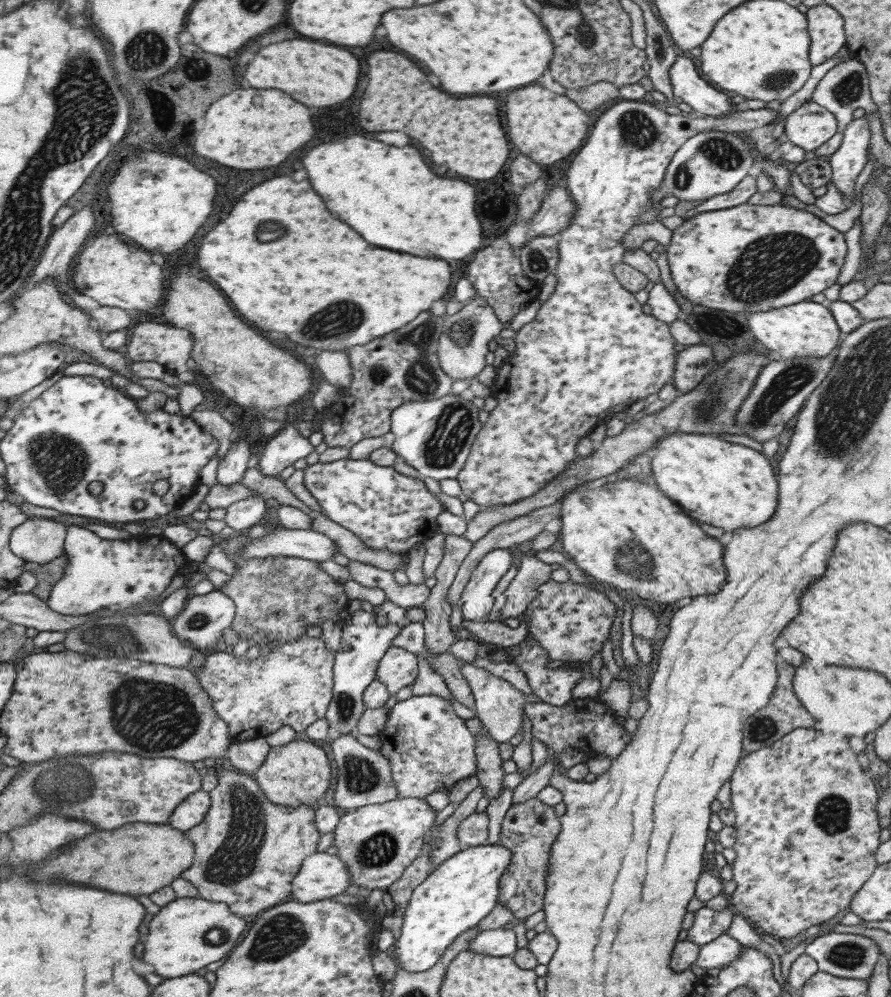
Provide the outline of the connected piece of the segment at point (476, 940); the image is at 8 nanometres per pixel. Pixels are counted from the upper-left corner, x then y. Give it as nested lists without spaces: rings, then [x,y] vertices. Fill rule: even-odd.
[[[512,929],[484,930],[477,933],[465,948],[487,956],[502,957],[516,951],[515,933]]]

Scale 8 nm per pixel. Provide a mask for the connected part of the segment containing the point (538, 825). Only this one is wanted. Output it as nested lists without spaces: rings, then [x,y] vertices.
[[[536,796],[528,798],[525,802],[512,804],[507,809],[505,816],[500,824],[501,832],[499,834],[498,844],[510,850],[509,867],[505,869],[504,874],[500,876],[498,883],[498,904],[506,906],[515,920],[523,920],[531,916],[533,912],[542,909],[542,900],[544,895],[544,876],[546,875],[546,866],[549,866],[548,852],[553,844],[554,838],[560,829],[559,817],[553,812],[553,807],[543,804]]]

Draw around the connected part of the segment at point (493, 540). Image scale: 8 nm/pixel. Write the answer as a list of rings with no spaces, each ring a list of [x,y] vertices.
[[[545,514],[539,521],[532,521],[531,518],[521,515],[494,526],[485,536],[472,543],[470,551],[459,565],[455,578],[447,590],[447,603],[450,607],[461,607],[459,600],[461,591],[468,582],[471,571],[486,552],[491,552],[496,548],[511,549],[520,542],[527,542],[535,538],[543,531],[543,525],[551,517],[550,514]]]

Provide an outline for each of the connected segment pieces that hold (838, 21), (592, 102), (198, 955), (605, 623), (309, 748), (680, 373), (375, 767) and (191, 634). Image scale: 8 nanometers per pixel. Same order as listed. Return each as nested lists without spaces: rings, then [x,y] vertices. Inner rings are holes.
[[[824,2],[809,7],[804,15],[809,35],[808,61],[811,66],[817,66],[844,46],[844,22],[841,15]]]
[[[604,80],[581,88],[565,88],[565,92],[565,96],[587,114],[595,108],[615,100],[618,96],[618,88]]]
[[[177,898],[167,904],[151,922],[151,934],[145,942],[143,960],[157,968],[159,976],[179,978],[195,974],[211,962],[221,960],[239,940],[245,922],[233,916],[223,902],[211,902],[203,898]]]
[[[549,579],[537,588],[537,597],[521,613],[525,615],[527,635],[533,635],[537,644],[547,654],[548,661],[560,661],[561,666],[587,666],[595,652],[601,652],[612,622],[616,616],[615,605],[601,592],[568,580],[559,584]]]
[[[292,740],[283,746],[271,746],[264,763],[252,776],[257,786],[273,804],[295,808],[321,802],[331,782],[331,766],[325,752],[312,741]]]
[[[691,345],[676,354],[674,371],[672,374],[672,386],[680,391],[689,392],[701,383],[714,368],[716,368],[715,356],[711,348],[705,345]]]
[[[345,733],[333,739],[331,752],[337,768],[336,787],[333,794],[335,806],[351,810],[397,798],[397,789],[392,781],[389,761],[377,749],[366,748],[357,743],[354,734]]]
[[[214,589],[204,596],[192,596],[183,613],[173,620],[172,631],[193,647],[206,651],[220,642],[221,631],[230,627],[234,614],[235,608],[231,599]]]

